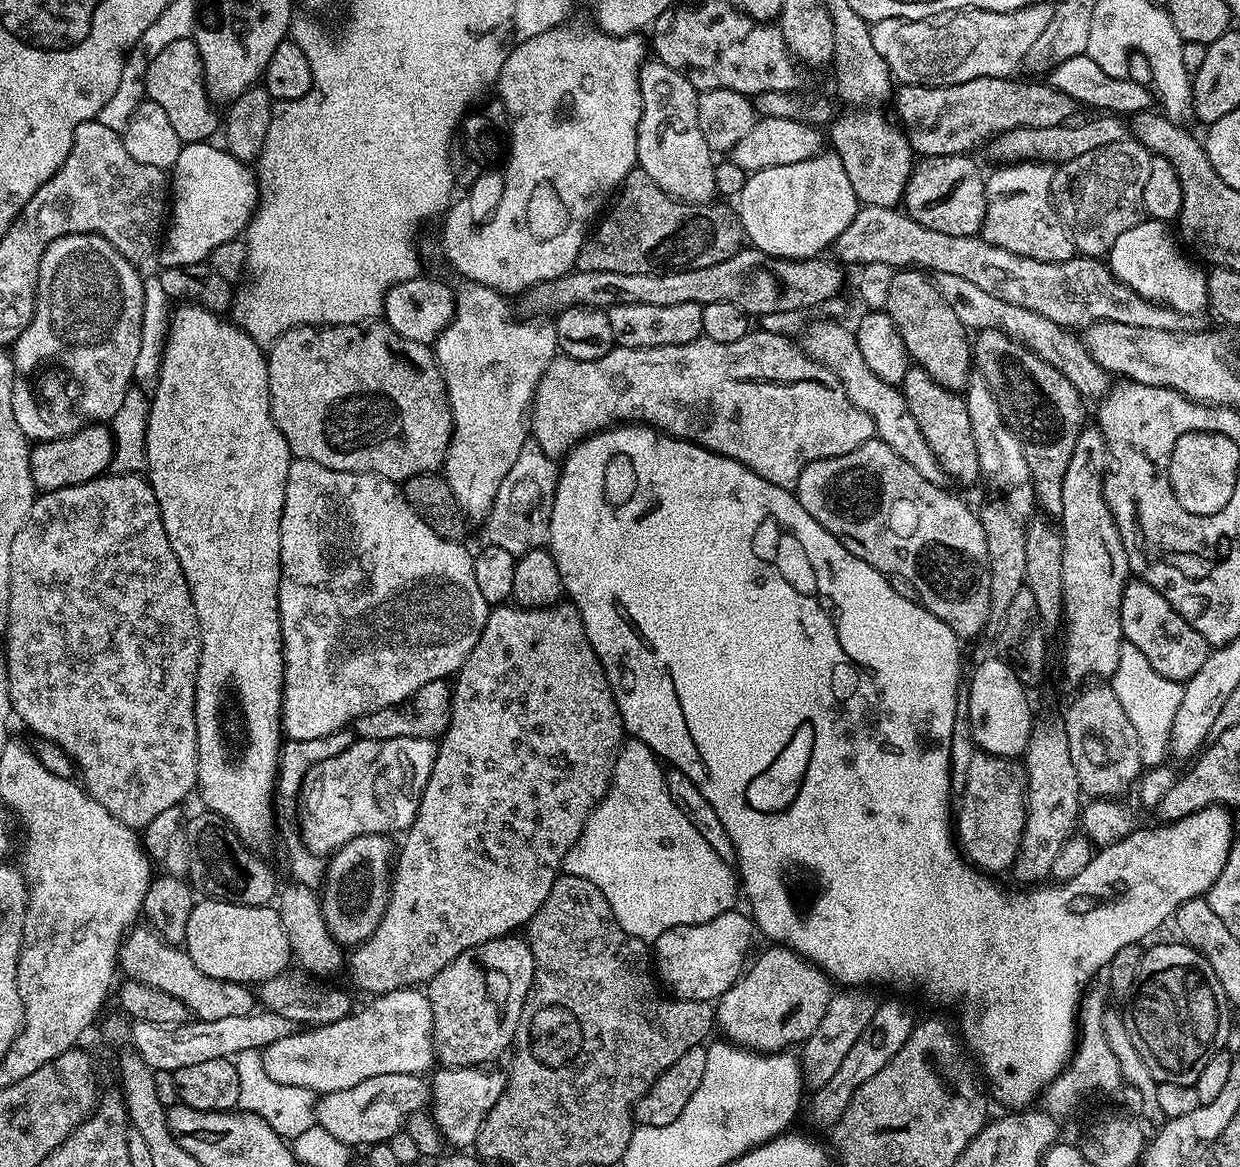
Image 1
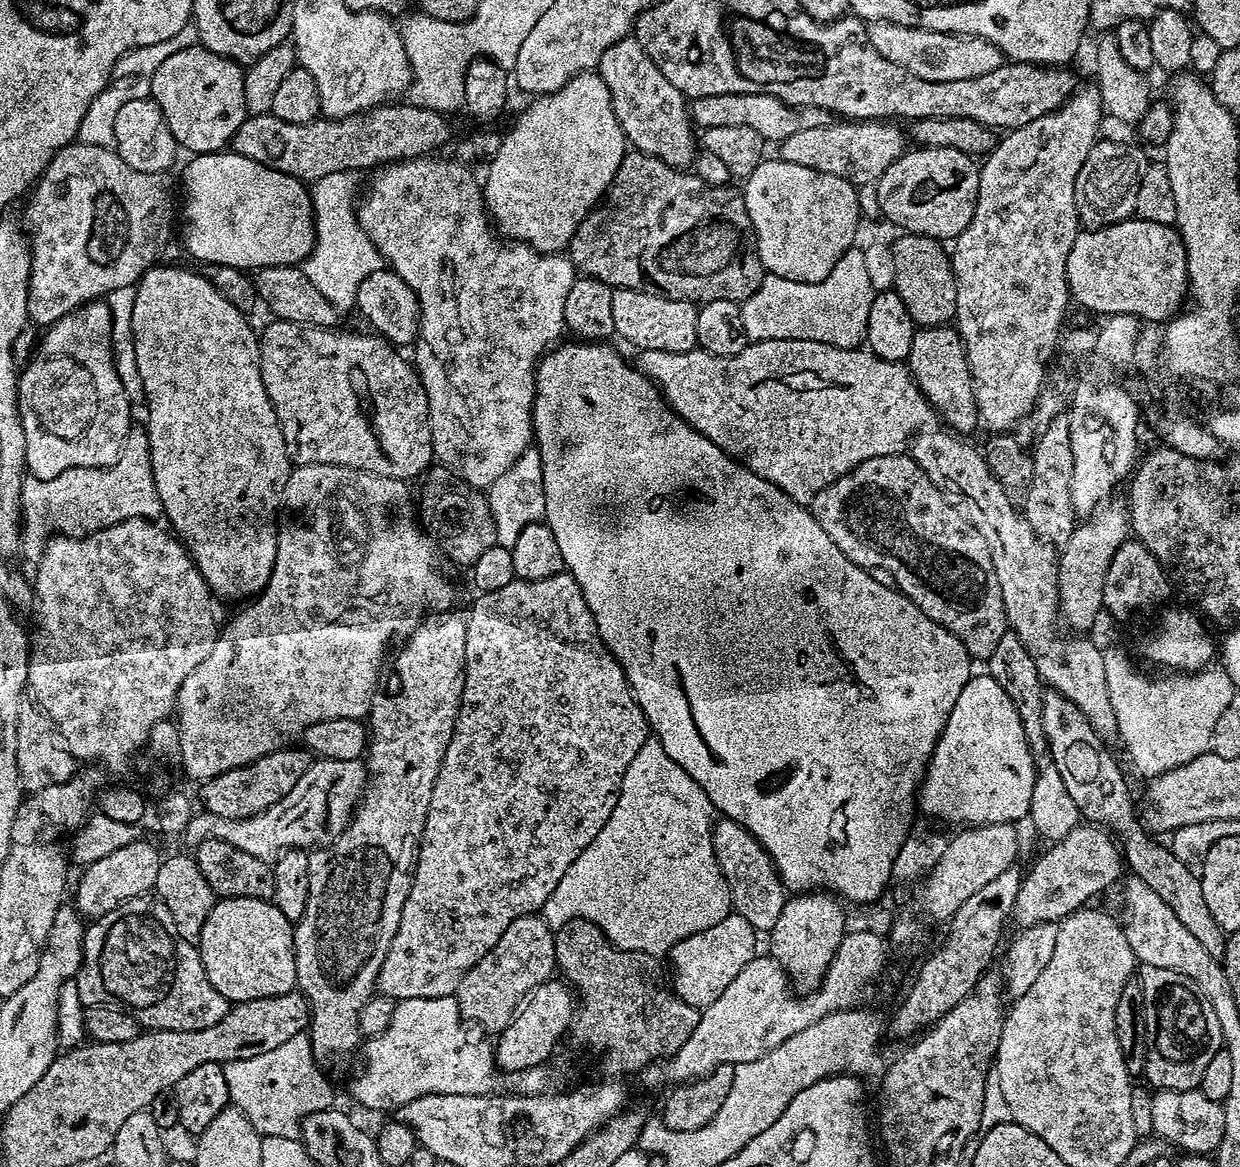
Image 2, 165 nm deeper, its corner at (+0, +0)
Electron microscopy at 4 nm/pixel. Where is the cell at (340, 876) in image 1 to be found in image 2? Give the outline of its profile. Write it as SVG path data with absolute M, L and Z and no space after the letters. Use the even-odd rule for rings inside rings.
M449 610L439 614L432 614L427 617L423 622L416 625L411 634L403 641L404 649L397 654L396 657L391 657L390 668L392 664L392 673L387 673L386 679L382 684L382 691L377 695L376 699L372 701L372 711L370 713L370 739L366 744L366 767L368 770L368 787L365 788L363 796L360 798L359 805L352 817L352 821L348 823L348 828L343 832L340 837L333 840L330 846L320 846L309 855L308 861L310 862L310 898L306 898L306 910L302 914L300 920L295 921L294 931L292 937L294 938L294 958L296 959L296 982L299 991L304 993L304 997L308 999L308 1007L310 1009L310 1023L306 1029L308 1036L312 1040L312 1052L316 1055L317 1061L325 1062L324 1060L332 1060L335 1056L340 1056L343 1052L352 1052L361 1047L362 1037L360 1035L360 1011L362 1006L366 1006L366 1002L371 1000L376 992L376 979L378 978L378 970L382 970L382 962L386 962L386 954L390 950L390 942L394 942L394 934L398 934L398 922L402 918L402 906L406 906L406 894L410 894L410 886L414 878L414 870L416 869L416 859L418 858L418 850L420 849L420 839L422 838L422 830L426 826L426 814L430 810L430 794L434 794L434 782L438 778L438 770L442 770L442 758L446 758L446 746L450 746L450 738L454 734L454 726L458 718L458 710L462 702L462 686L464 685L464 671L466 670L466 626L468 625L467 619L463 615L460 616L456 610Z

